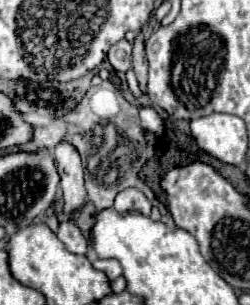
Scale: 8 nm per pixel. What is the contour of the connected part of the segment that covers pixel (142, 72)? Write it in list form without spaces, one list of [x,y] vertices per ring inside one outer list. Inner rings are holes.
[[[139,32],[133,44],[133,70],[139,80],[141,92],[147,94],[147,58],[145,58],[145,48],[143,48],[143,34]]]

